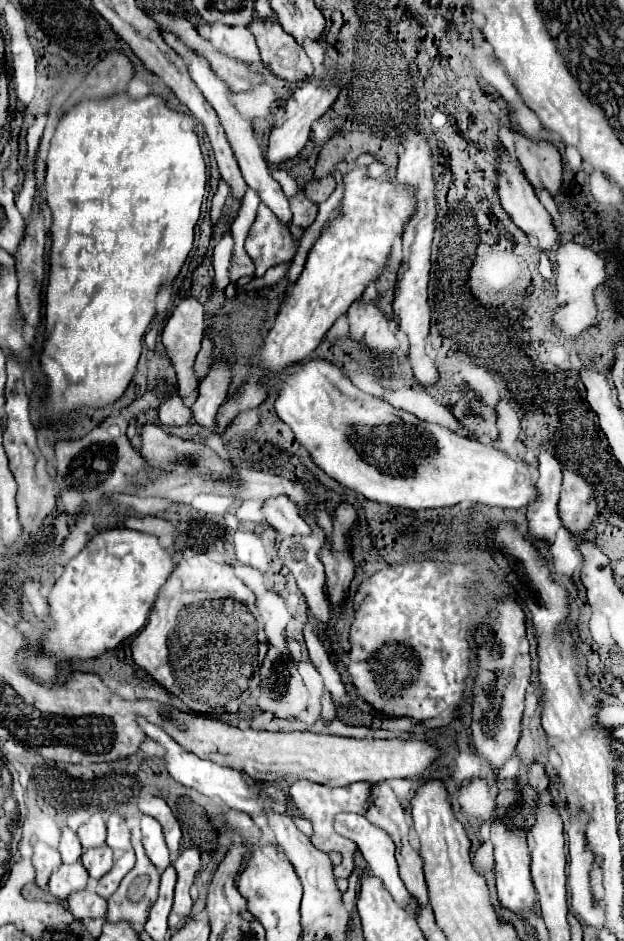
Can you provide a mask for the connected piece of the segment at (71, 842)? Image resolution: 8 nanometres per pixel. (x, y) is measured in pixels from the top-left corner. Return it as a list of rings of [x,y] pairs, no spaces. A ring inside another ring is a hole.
[[[69,828],[63,830],[61,842],[59,842],[59,852],[61,852],[63,862],[77,862],[81,858],[83,848],[81,848],[81,842],[73,830],[69,830]]]

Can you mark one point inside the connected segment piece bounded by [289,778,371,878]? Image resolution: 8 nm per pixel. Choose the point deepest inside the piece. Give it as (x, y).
(319, 804)

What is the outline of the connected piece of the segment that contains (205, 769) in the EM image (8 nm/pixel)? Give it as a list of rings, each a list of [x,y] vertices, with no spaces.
[[[137,716],[137,724],[141,724],[141,730],[145,732],[145,736],[149,736],[151,740],[155,740],[157,744],[161,744],[161,746],[165,748],[165,758],[163,758],[165,770],[167,770],[167,774],[169,774],[175,782],[179,782],[179,784],[183,784],[183,786],[187,786],[187,788],[193,788],[193,790],[201,792],[203,796],[207,796],[207,798],[211,798],[211,800],[215,800],[215,802],[219,802],[219,804],[223,804],[223,806],[227,806],[227,808],[235,808],[235,810],[247,812],[247,814],[253,818],[256,826],[261,830],[267,826],[266,812],[269,804],[277,804],[277,802],[287,804],[287,802],[289,802],[289,798],[287,798],[275,784],[255,782],[255,784],[257,784],[257,790],[261,790],[261,792],[265,794],[265,800],[261,800],[261,798],[255,794],[255,790],[251,790],[251,788],[243,782],[239,770],[233,770],[233,768],[227,768],[227,766],[219,766],[219,764],[215,764],[215,762],[211,762],[211,760],[203,760],[203,758],[199,758],[199,756],[193,756],[193,752],[181,748],[161,726],[151,724],[151,722],[145,722],[143,716]]]

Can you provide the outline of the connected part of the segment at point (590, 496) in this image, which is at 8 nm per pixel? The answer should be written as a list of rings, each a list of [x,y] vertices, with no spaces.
[[[563,470],[561,498],[557,504],[563,526],[575,534],[585,536],[597,518],[597,502],[591,484],[573,470]]]

